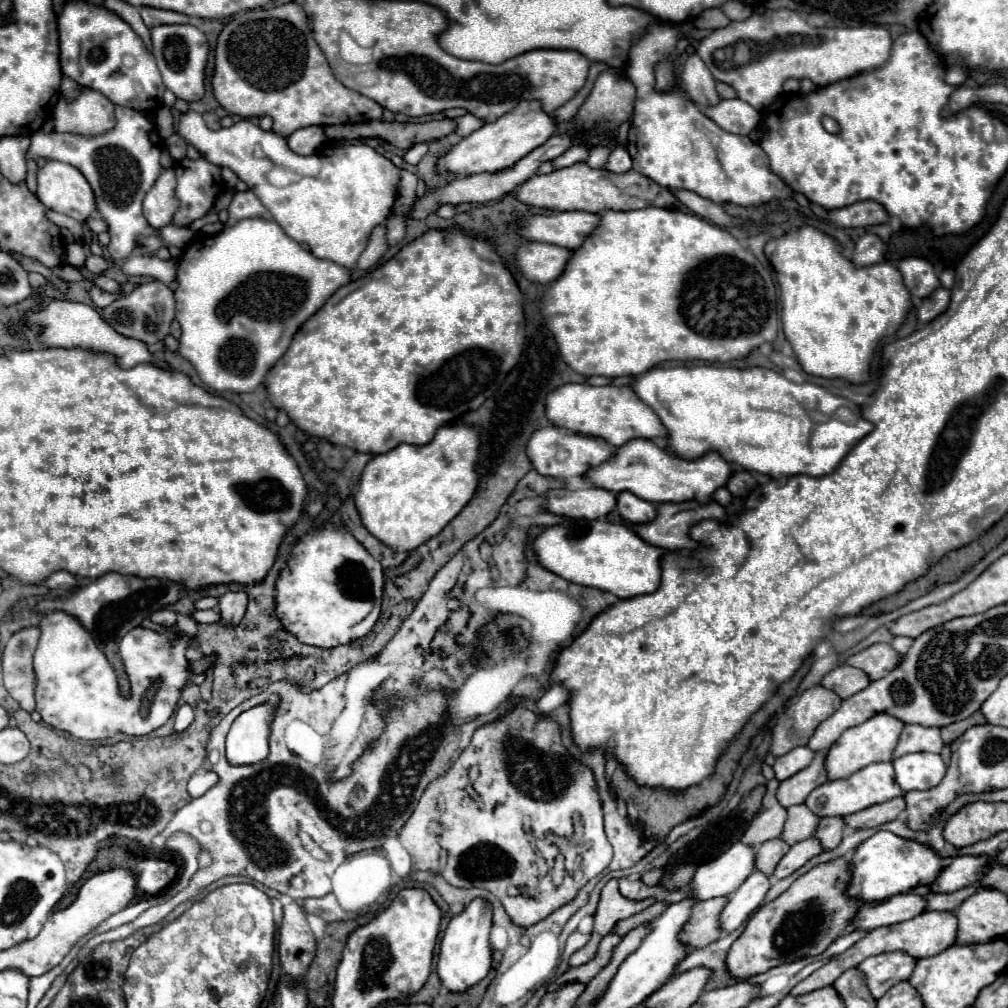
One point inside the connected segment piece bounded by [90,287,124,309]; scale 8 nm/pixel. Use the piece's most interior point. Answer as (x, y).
(102, 299)

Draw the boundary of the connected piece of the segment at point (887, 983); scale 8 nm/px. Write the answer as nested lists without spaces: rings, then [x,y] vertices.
[[[882,953],[864,959],[858,965],[858,971],[864,973],[870,995],[874,999],[880,999],[890,987],[910,977],[912,957],[906,957],[904,953]]]

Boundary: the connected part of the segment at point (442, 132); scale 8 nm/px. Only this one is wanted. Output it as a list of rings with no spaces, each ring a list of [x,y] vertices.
[[[440,119],[428,123],[384,123],[384,121],[368,121],[356,125],[334,125],[324,127],[324,133],[330,141],[354,141],[354,139],[368,139],[378,137],[392,143],[398,149],[410,149],[416,143],[434,141],[446,137],[454,131],[454,119]]]

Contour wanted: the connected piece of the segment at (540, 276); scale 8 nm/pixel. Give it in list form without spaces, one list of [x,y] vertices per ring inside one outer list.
[[[530,241],[518,247],[516,263],[526,279],[548,285],[552,283],[552,279],[560,277],[560,271],[564,271],[564,263],[568,263],[568,255],[572,255],[570,249]]]

